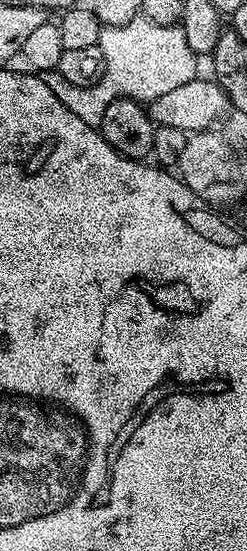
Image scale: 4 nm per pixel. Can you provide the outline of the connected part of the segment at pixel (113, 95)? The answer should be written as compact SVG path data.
M139 16L126 24L119 24L118 27L105 25L100 32L99 45L105 55L106 73L91 88L70 85L56 69L37 73L39 80L54 91L68 110L73 111L82 122L95 128L99 127L102 115L110 103L128 97L148 104L194 80L198 74L198 57L190 50L184 32L177 25L158 24Z

